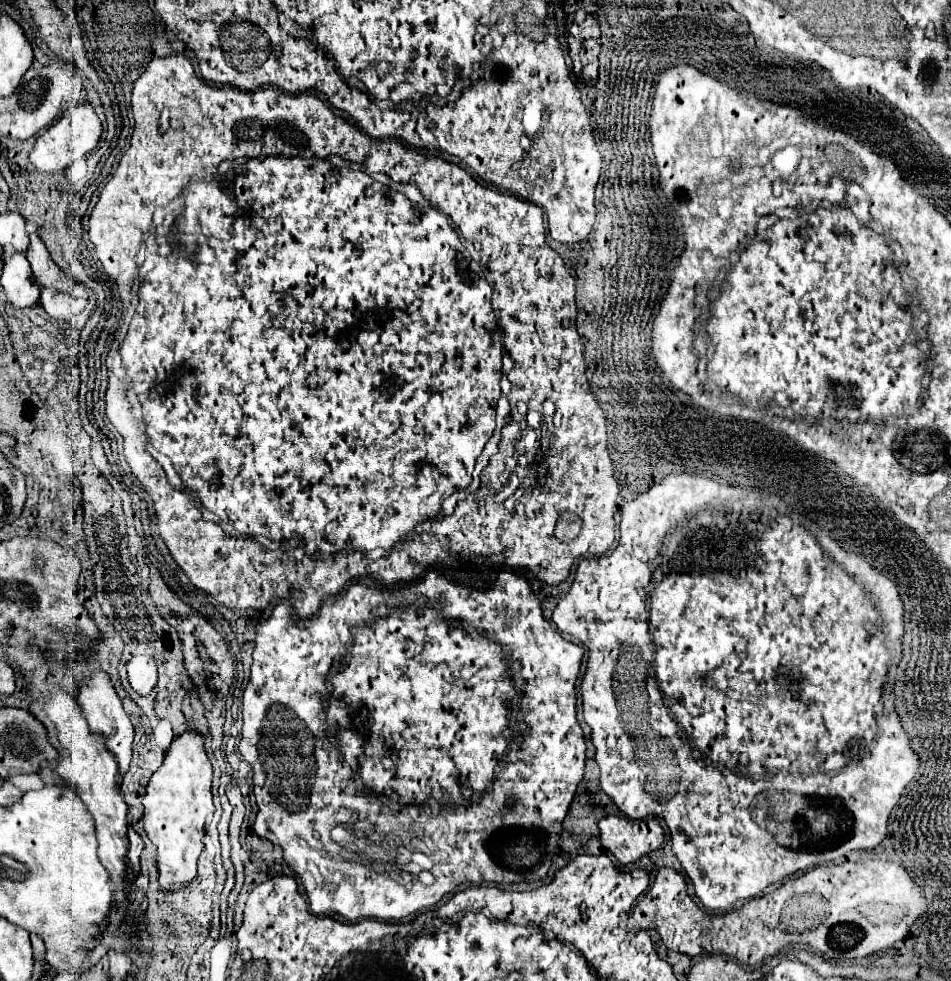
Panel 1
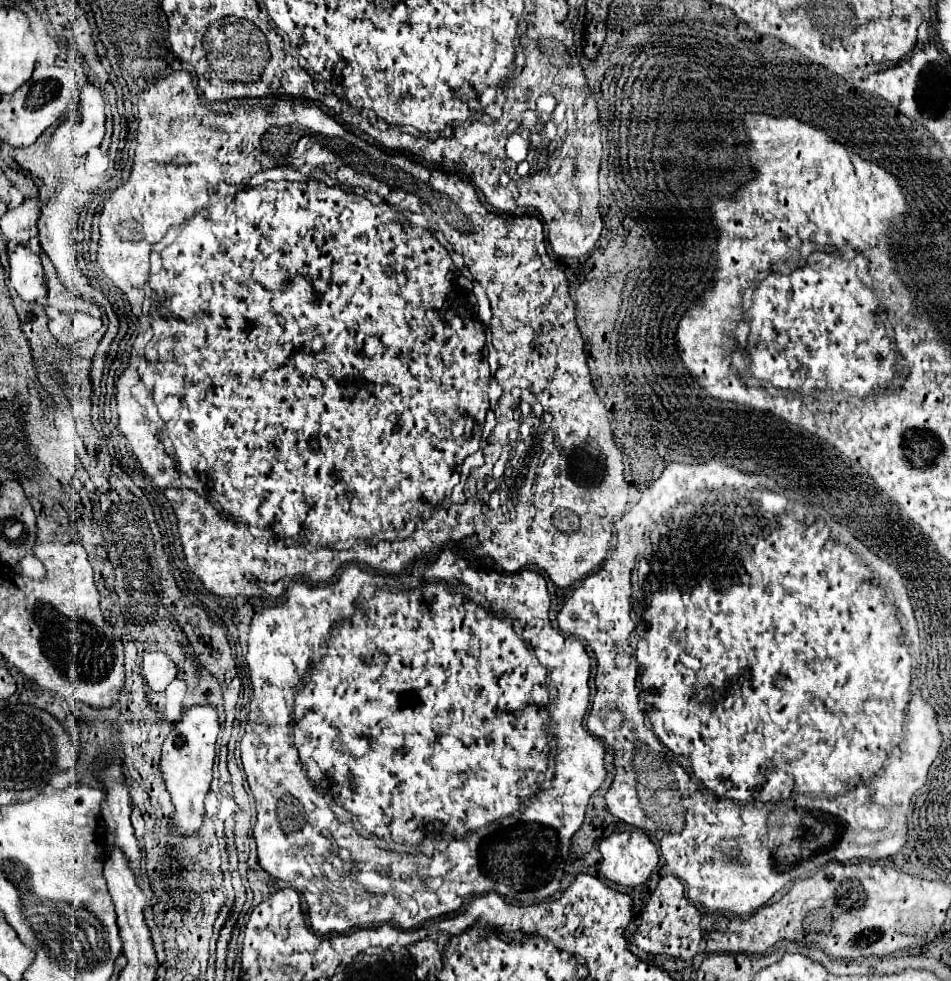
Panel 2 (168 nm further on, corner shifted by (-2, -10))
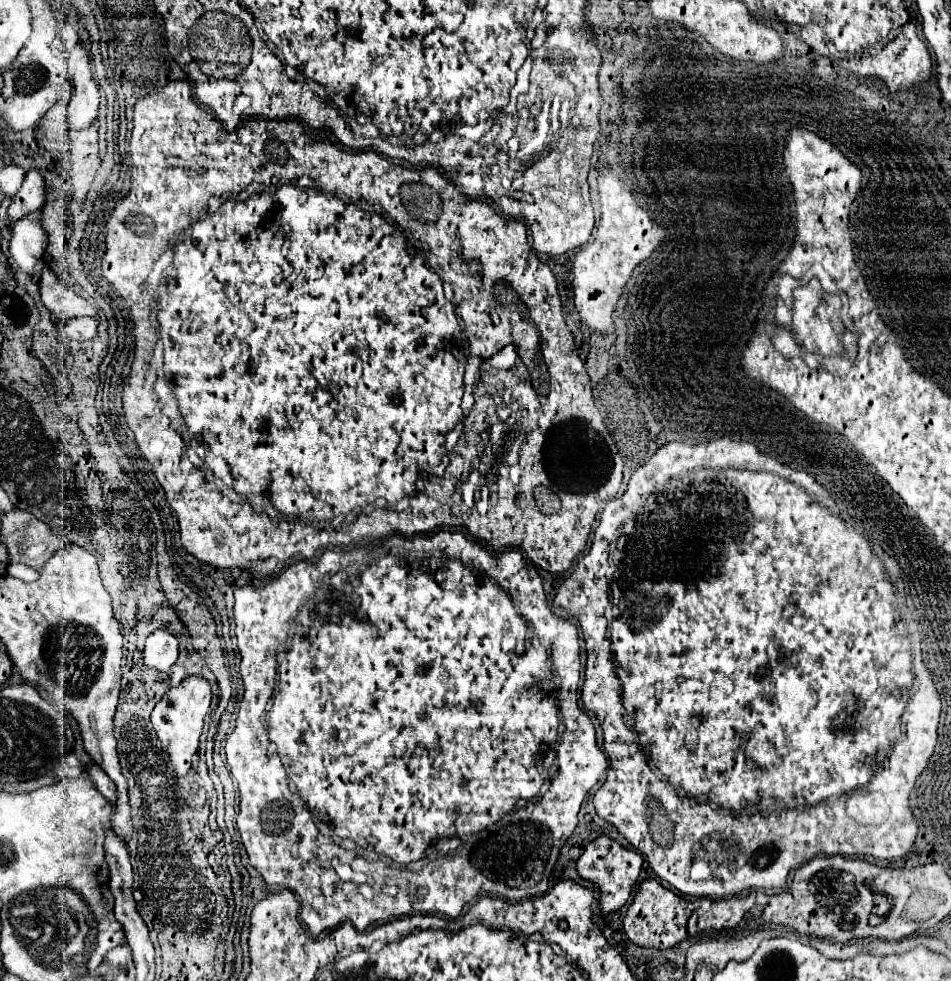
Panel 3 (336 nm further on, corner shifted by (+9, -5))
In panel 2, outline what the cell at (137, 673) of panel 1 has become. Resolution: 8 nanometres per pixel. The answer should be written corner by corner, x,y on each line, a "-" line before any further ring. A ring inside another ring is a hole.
149,652
143,658
143,676
147,680
147,688
153,692
163,692
167,684
177,676
177,666
163,652

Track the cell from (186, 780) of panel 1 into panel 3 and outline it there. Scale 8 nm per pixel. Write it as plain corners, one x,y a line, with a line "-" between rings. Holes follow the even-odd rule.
188,677
176,689
170,689
152,711
150,721
162,743
162,751
166,751
170,757
170,765
176,777
184,777
192,769
192,757
198,753
198,741
204,729
204,717
210,711
210,699
212,699
212,693
210,693
208,681
202,677

